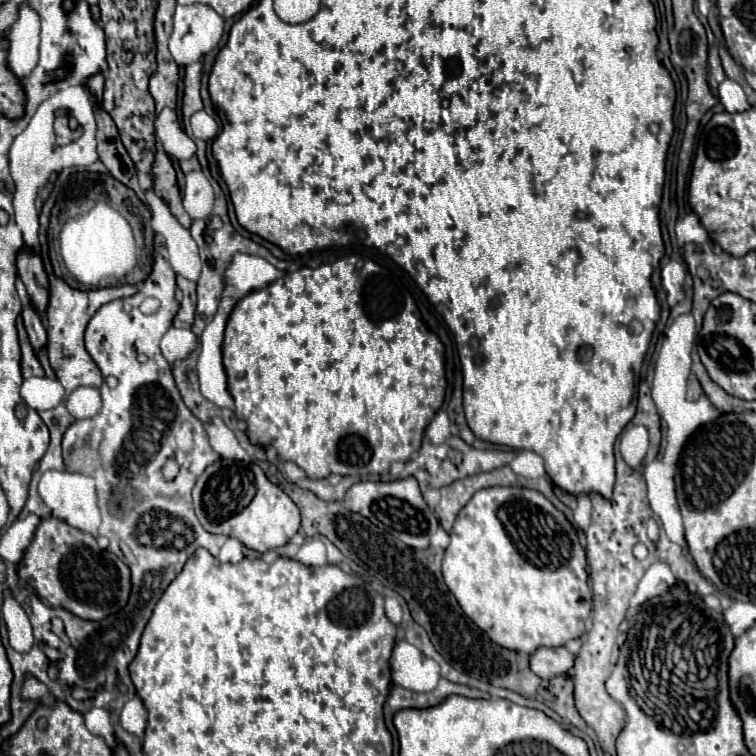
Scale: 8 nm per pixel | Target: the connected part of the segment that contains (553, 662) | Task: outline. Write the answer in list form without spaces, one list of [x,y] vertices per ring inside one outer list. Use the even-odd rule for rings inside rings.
[[[562,646],[560,648],[538,648],[530,658],[532,670],[544,680],[552,680],[554,676],[566,674],[572,668],[572,662],[574,662],[574,654],[570,654]]]

